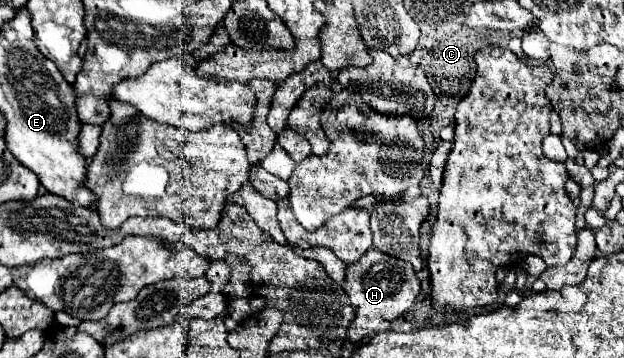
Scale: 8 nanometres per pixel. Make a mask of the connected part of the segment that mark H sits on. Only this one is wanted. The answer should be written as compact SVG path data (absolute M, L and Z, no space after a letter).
M369 248L355 264L347 266L347 278L345 278L343 290L347 292L355 308L355 318L351 326L347 328L349 340L361 342L365 336L377 332L379 322L383 320L391 322L403 316L405 312L409 312L415 298L419 296L419 280L411 264L391 258L389 254L383 254L381 250Z

